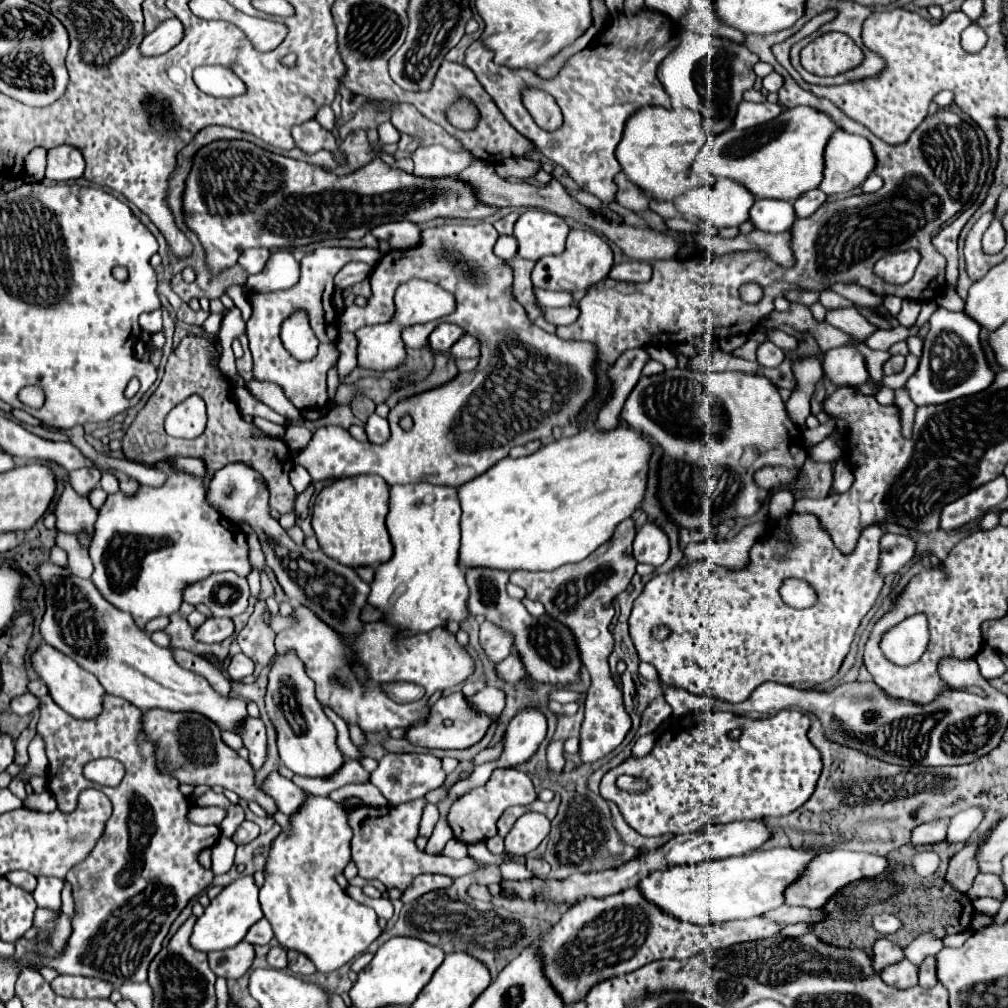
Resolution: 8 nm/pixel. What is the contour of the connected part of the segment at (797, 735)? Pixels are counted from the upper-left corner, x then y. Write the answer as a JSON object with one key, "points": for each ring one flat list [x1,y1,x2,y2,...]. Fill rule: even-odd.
{"points":[[725,712,687,714,675,718,657,738,655,748,643,760,625,760,617,768,609,770,601,780,601,796,617,804,625,822,645,838,657,838,665,834,687,834,699,830,705,824,727,824,735,820,757,820,765,817,785,816,803,806,815,792,821,776,821,754,807,738,811,720,803,712,779,712,765,720,749,716,733,716],[743,728,743,734,733,740,729,732],[617,774,631,774,647,782,647,792,623,792,615,786]]}

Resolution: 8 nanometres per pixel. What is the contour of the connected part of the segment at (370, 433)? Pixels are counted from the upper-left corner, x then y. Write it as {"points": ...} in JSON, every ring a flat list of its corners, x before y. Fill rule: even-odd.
{"points":[[371,414,367,424,365,424,365,432,367,432,367,438,371,444,383,444,385,442,385,430,387,430,387,420,377,416,377,414]]}

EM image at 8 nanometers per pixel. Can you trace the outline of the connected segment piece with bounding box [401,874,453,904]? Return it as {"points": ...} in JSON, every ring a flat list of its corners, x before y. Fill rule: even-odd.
{"points":[[421,874,421,876,417,876,417,878,401,892,401,902,407,904,407,902,419,898,423,892,447,888,447,884,451,884,451,882,453,882,453,880,451,880,449,876,441,876,441,874]]}

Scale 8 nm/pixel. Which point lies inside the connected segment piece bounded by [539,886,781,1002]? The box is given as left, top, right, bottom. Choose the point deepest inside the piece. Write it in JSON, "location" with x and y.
{"location":[599,938]}

